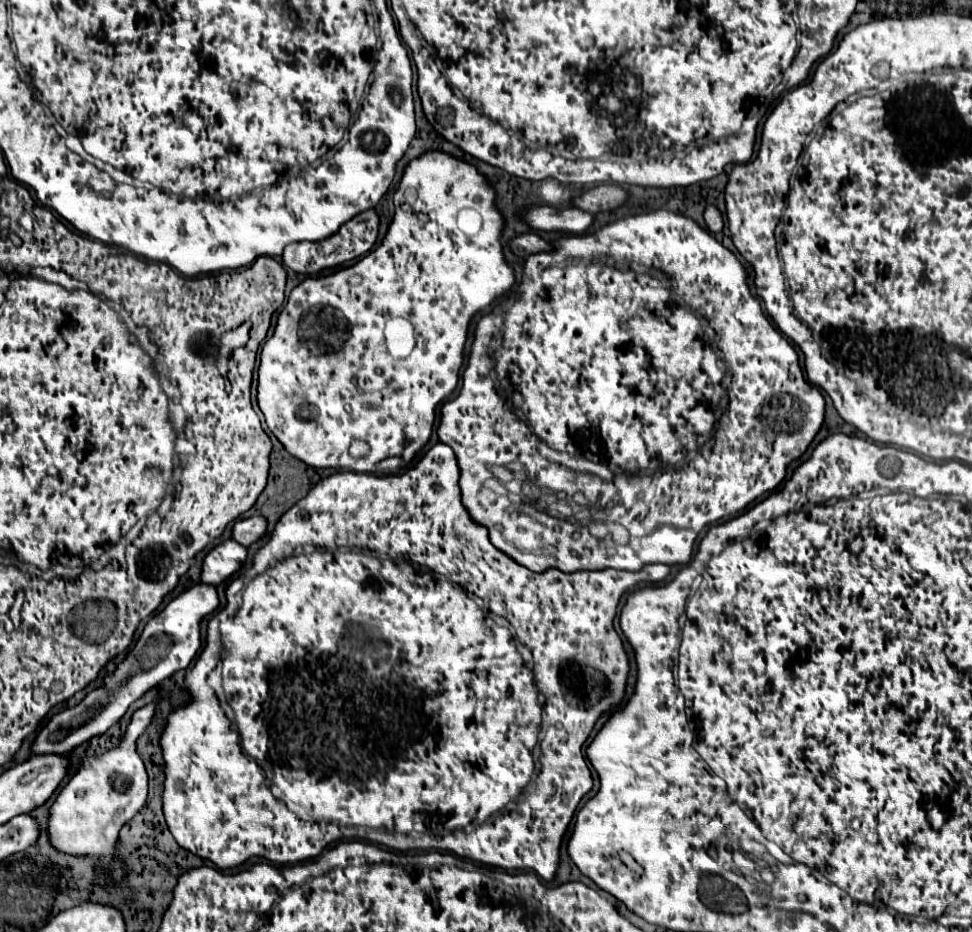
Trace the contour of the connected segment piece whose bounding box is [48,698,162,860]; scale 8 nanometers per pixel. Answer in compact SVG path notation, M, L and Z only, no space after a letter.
M162 698L134 712L126 734L116 750L108 750L102 756L84 758L78 774L60 790L58 798L50 808L50 842L60 852L74 856L98 856L106 860L112 852L120 828L132 820L140 808L144 808L148 798L148 772L142 758L136 752L136 740L144 734L150 720L156 714L156 708Z

